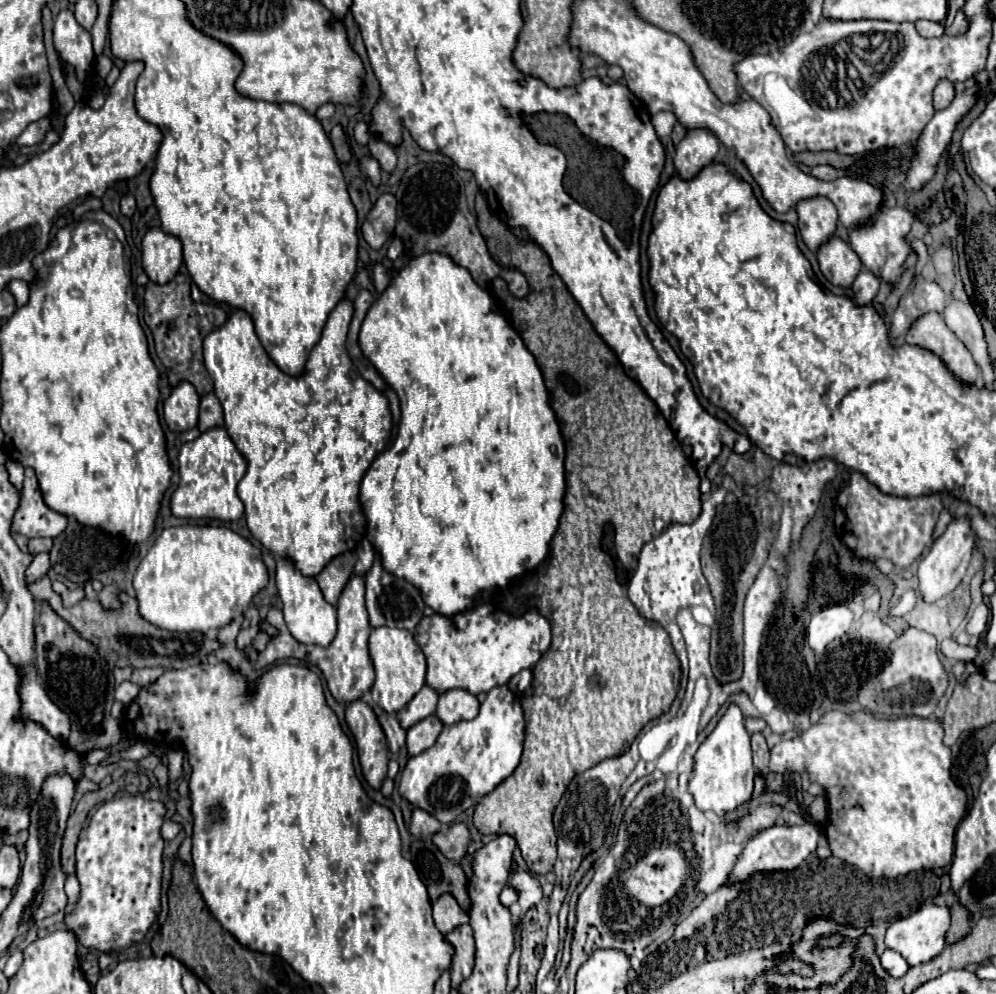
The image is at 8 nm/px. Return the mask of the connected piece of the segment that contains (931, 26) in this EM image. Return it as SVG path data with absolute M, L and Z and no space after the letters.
M926 19L916 23L916 29L918 29L920 35L942 35L944 33L944 27L940 23L932 23L932 21L926 21Z

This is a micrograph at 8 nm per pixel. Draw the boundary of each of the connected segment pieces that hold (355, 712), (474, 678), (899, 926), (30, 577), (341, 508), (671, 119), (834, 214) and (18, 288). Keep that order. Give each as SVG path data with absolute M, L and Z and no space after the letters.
M354 701L346 707L346 723L354 735L362 775L372 789L380 789L388 771L388 747L384 731L364 701Z
M478 605L474 611L466 611L464 615L456 615L456 619L444 619L442 615L424 617L416 629L414 639L426 655L428 671L426 685L432 687L438 695L450 689L466 689L472 695L488 693L496 685L508 683L522 669L534 667L536 661L550 647L550 623L540 617L538 611L528 611L524 617L510 617L506 613L492 611L492 605Z
M934 903L918 909L916 913L912 913L906 919L898 919L892 921L888 931L886 931L886 947L892 951L898 951L910 967L926 963L930 959L934 959L938 953L942 953L944 949L944 935L950 927L950 909L948 907L938 907Z
M40 553L32 559L32 563L28 565L28 569L24 571L24 579L26 583L34 583L36 579L44 577L46 571L50 569L50 555L48 553Z
M344 299L330 313L330 317L326 321L326 327L322 331L322 339L318 341L318 345L310 353L308 363L306 363L306 373L300 375L300 377L286 375L266 355L264 347L262 347L262 343L260 343L260 339L258 339L258 335L254 331L252 319L244 311L234 311L230 315L230 319L220 329L212 331L204 339L204 365L206 365L206 369L208 369L208 373L210 373L212 381L214 381L214 393L216 393L216 397L222 403L224 419L226 419L224 427L226 427L232 443L236 445L236 449L246 459L246 473L244 473L242 481L238 483L238 495L240 495L240 499L242 499L242 503L246 507L246 525L248 525L248 529L250 529L250 533L252 533L252 537L256 541L260 541L270 553L274 553L274 555L278 555L282 559L292 559L294 567L302 575L306 575L306 577L316 577L334 557L338 557L340 553L344 553L348 549L354 549L356 537L364 537L364 533L366 533L366 521L364 521L364 515L360 511L360 501L358 501L360 479L364 477L364 473L368 471L368 467L372 465L372 461L376 459L376 455L380 455L386 449L386 443L390 439L390 429L392 429L392 415L390 415L388 399L378 389L374 389L362 375L352 375L354 363L352 363L352 359L348 357L348 351L346 351L346 333L348 333L350 319L352 319L352 303L348 299Z
M662 111L652 116L652 124L654 129L656 129L656 133L660 137L664 137L664 135L670 135L672 133L676 124L676 117L669 111Z
M828 197L802 199L796 205L798 229L804 243L816 251L828 237L834 235L838 223L838 211Z
M14 279L6 285L6 289L14 295L14 301L18 307L22 307L24 303L28 303L28 283L26 281L20 281L20 279Z

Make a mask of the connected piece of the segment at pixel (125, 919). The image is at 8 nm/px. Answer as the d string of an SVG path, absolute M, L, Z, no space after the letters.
M122 795L100 803L88 827L82 829L76 847L80 897L70 917L64 917L64 923L84 947L104 953L130 947L142 941L158 919L164 865L164 839L160 827L164 815L166 807L162 801Z

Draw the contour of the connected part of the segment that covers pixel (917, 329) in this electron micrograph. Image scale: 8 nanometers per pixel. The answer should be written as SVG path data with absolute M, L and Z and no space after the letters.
M936 311L924 313L918 317L908 333L902 337L904 343L920 345L924 349L934 351L938 357L946 361L946 365L956 373L958 379L976 383L980 379L980 369L972 359L968 347L948 329L942 315Z

